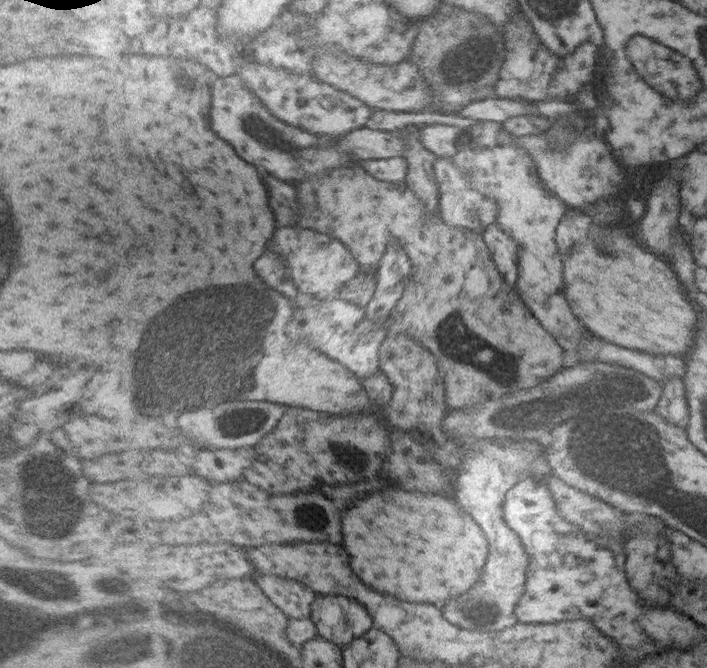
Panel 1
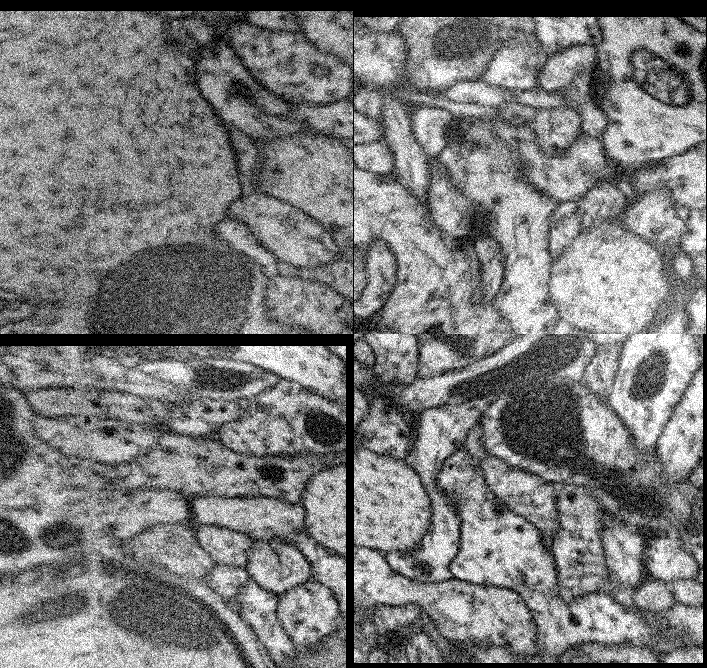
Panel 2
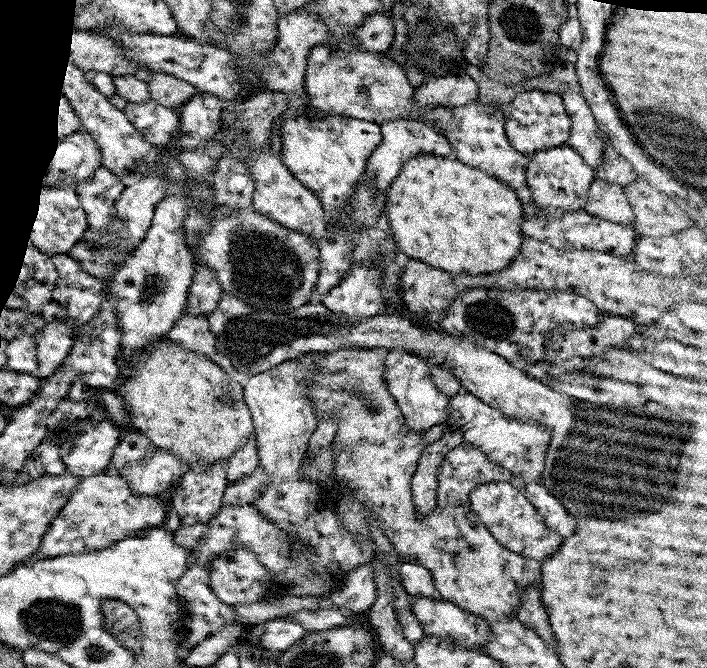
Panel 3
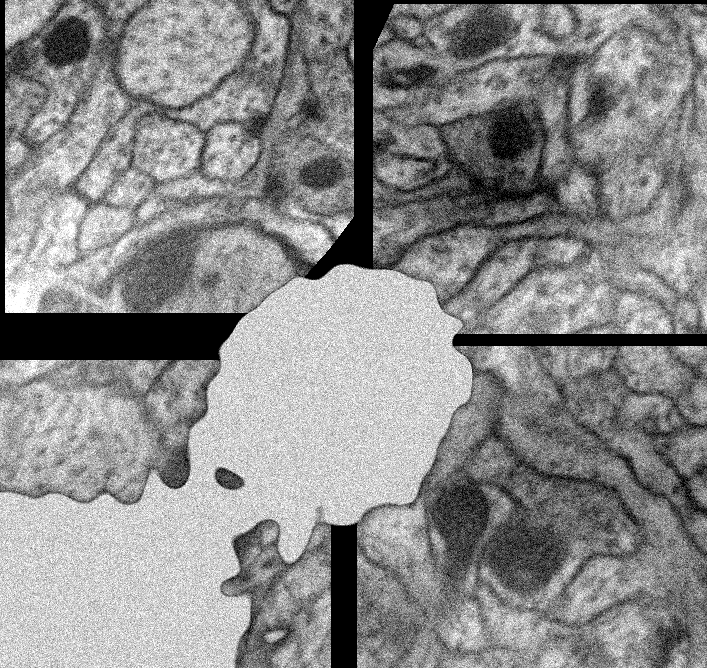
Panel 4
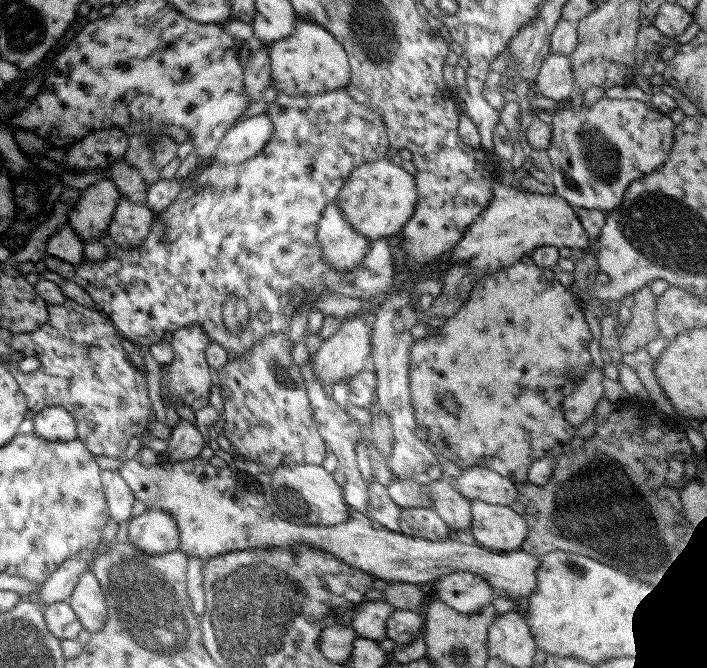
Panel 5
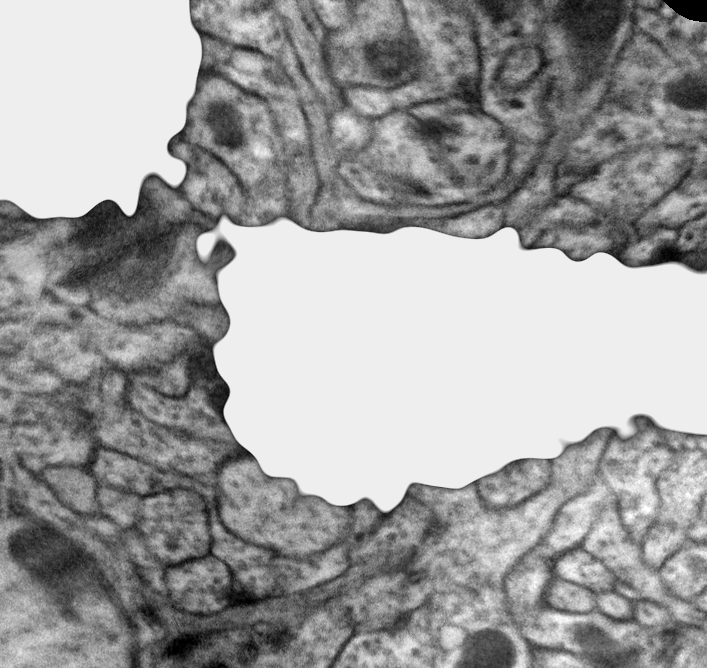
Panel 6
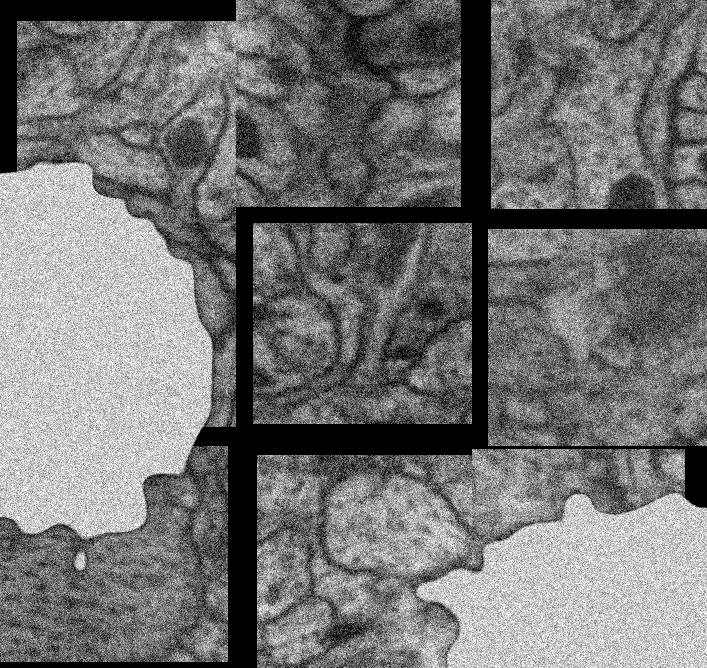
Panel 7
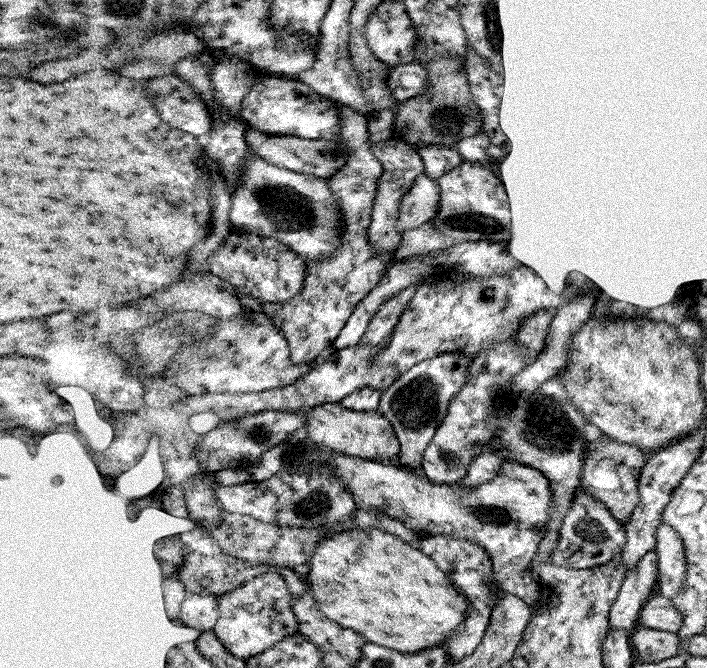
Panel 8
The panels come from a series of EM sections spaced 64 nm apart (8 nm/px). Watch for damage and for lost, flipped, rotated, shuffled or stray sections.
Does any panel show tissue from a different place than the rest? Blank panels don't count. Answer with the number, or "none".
5

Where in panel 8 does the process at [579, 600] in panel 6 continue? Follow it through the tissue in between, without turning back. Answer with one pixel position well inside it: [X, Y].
[651, 645]

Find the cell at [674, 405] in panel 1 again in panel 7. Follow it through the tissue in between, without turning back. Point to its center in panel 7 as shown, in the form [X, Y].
[625, 2]

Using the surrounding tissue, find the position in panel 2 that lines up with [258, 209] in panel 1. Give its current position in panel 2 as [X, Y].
[231, 171]

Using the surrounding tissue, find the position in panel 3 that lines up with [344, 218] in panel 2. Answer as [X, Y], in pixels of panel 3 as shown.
[453, 522]

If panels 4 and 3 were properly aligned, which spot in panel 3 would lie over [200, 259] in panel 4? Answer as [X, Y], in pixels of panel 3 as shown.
[655, 100]

